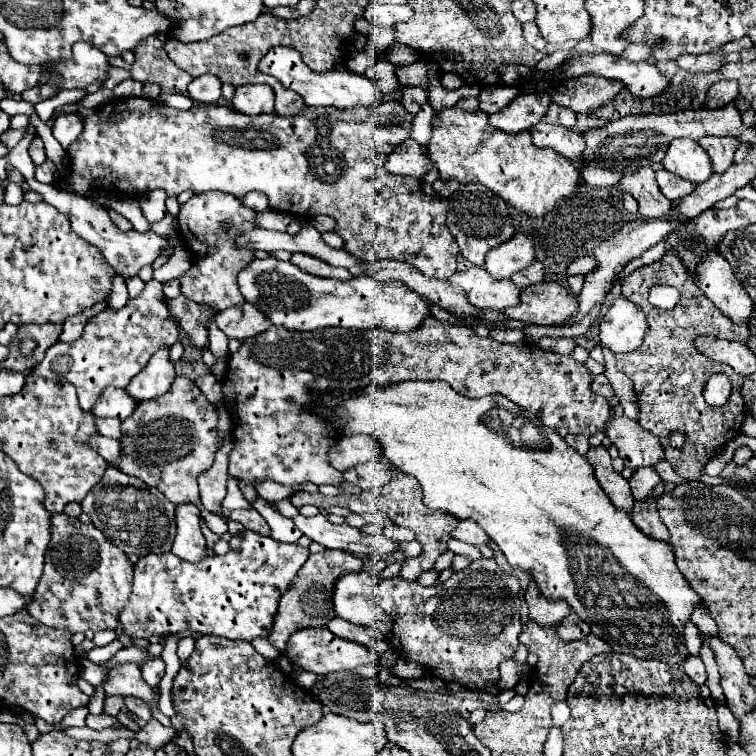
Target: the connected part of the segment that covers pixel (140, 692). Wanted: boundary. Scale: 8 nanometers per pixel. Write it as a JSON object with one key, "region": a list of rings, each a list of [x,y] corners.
{"region":[[[126,663],[126,665],[118,665],[108,673],[108,679],[102,683],[104,693],[106,695],[134,695],[138,699],[142,699],[148,707],[156,707],[158,705],[158,691],[148,687],[148,683],[142,679],[140,667],[134,663]]]}

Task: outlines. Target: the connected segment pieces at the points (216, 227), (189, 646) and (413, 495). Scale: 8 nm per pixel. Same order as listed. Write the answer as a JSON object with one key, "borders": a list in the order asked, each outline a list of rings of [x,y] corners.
{"borders":[[[[202,193],[192,195],[192,199],[180,205],[178,213],[178,237],[188,247],[190,255],[194,257],[192,267],[180,277],[182,295],[188,299],[208,305],[214,311],[224,311],[244,303],[242,293],[236,285],[236,275],[254,259],[252,249],[244,249],[236,245],[236,237],[242,231],[256,229],[256,211],[240,205],[240,199],[228,193]]],[[[192,637],[180,639],[180,643],[178,643],[178,659],[180,659],[180,663],[184,663],[192,655],[192,651],[194,651],[194,639]]],[[[396,467],[390,469],[390,483],[386,483],[386,485],[380,487],[380,489],[364,491],[364,493],[366,493],[366,495],[358,495],[358,497],[348,495],[348,493],[338,495],[338,497],[326,497],[326,495],[322,495],[322,493],[306,493],[306,491],[300,491],[300,493],[294,493],[294,495],[290,497],[290,501],[292,501],[294,507],[302,507],[302,505],[308,503],[308,505],[316,505],[318,509],[328,509],[328,507],[332,507],[332,505],[340,505],[340,507],[352,509],[354,513],[360,513],[360,511],[370,513],[370,511],[374,509],[374,511],[382,513],[384,517],[388,517],[394,525],[406,527],[406,529],[414,531],[414,533],[416,533],[416,541],[422,545],[422,553],[420,553],[416,559],[406,559],[406,561],[402,563],[400,575],[402,575],[404,579],[408,579],[408,581],[416,581],[418,575],[420,575],[422,571],[432,569],[436,557],[442,555],[442,553],[448,549],[448,541],[452,539],[452,529],[454,529],[460,521],[458,521],[456,517],[444,513],[444,511],[432,511],[432,509],[428,509],[428,507],[422,503],[422,489],[420,489],[420,483],[416,481],[416,477],[406,475],[406,473],[402,473],[400,469],[396,469]]]]}

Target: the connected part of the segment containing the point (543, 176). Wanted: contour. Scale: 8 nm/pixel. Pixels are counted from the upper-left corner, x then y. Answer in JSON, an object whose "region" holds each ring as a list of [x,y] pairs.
{"region":[[[458,107],[442,109],[438,113],[438,121],[432,125],[434,125],[434,133],[430,139],[428,157],[438,167],[440,179],[444,179],[444,181],[456,179],[458,183],[464,183],[464,185],[466,183],[480,183],[488,189],[494,189],[498,197],[502,197],[506,203],[510,203],[520,213],[526,213],[530,217],[546,217],[566,197],[572,197],[576,193],[576,189],[580,187],[580,173],[572,165],[572,161],[568,161],[564,155],[556,153],[554,149],[536,147],[532,143],[528,131],[508,135],[508,133],[492,127],[488,123],[488,115],[484,111],[472,111],[470,113],[470,111],[462,111]]]}

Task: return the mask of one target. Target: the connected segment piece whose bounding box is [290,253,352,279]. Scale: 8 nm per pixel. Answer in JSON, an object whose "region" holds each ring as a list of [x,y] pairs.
{"region":[[[294,253],[290,259],[294,265],[298,265],[302,271],[318,275],[318,277],[336,277],[336,279],[352,279],[352,275],[348,273],[348,269],[340,269],[340,267],[332,267],[316,257],[304,255],[304,253]]]}

